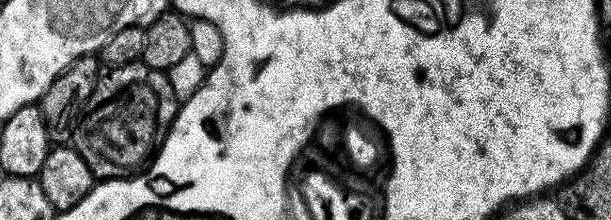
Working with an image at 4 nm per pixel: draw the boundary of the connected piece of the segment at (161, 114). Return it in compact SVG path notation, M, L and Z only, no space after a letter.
M142 61L113 67L96 81L85 115L75 124L74 146L97 180L127 179L160 150L177 110L178 100L165 72L150 69Z

